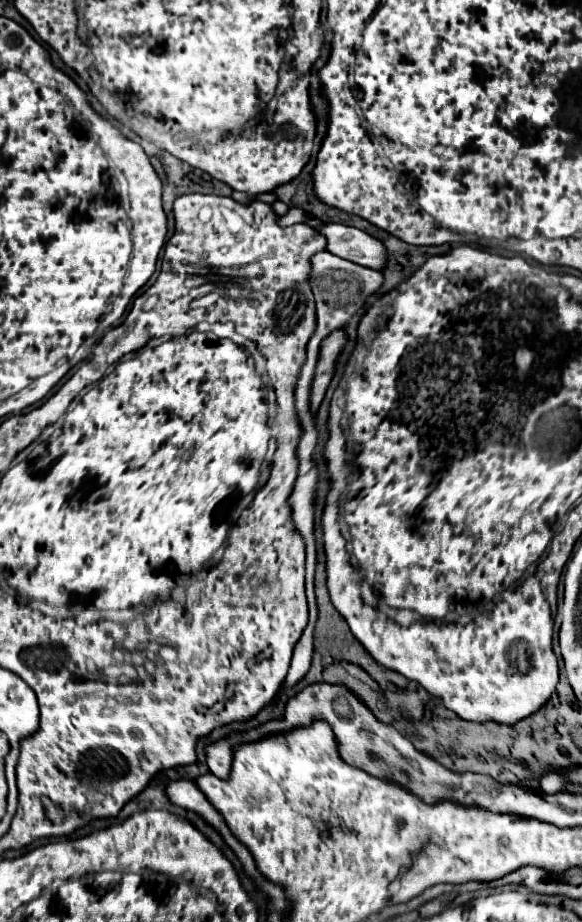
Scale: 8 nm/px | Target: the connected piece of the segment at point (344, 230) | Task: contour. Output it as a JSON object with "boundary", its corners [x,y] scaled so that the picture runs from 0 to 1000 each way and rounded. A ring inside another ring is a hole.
{"boundary":[[[558,243],[548,247],[548,254],[562,258],[565,273],[627,291],[662,293],[665,271],[658,262],[634,256],[631,252],[593,243]]]}

